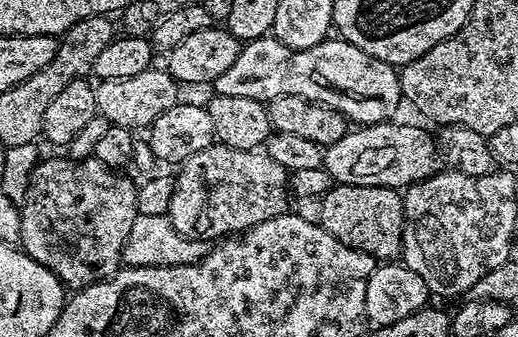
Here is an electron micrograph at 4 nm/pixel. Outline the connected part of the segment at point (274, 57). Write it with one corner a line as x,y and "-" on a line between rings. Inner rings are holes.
273,37
247,42
225,73
214,80
217,94
228,97
248,97
257,103
269,104
281,95
302,95
310,103
323,104
337,90
339,78
339,38
328,37
312,49
297,51

